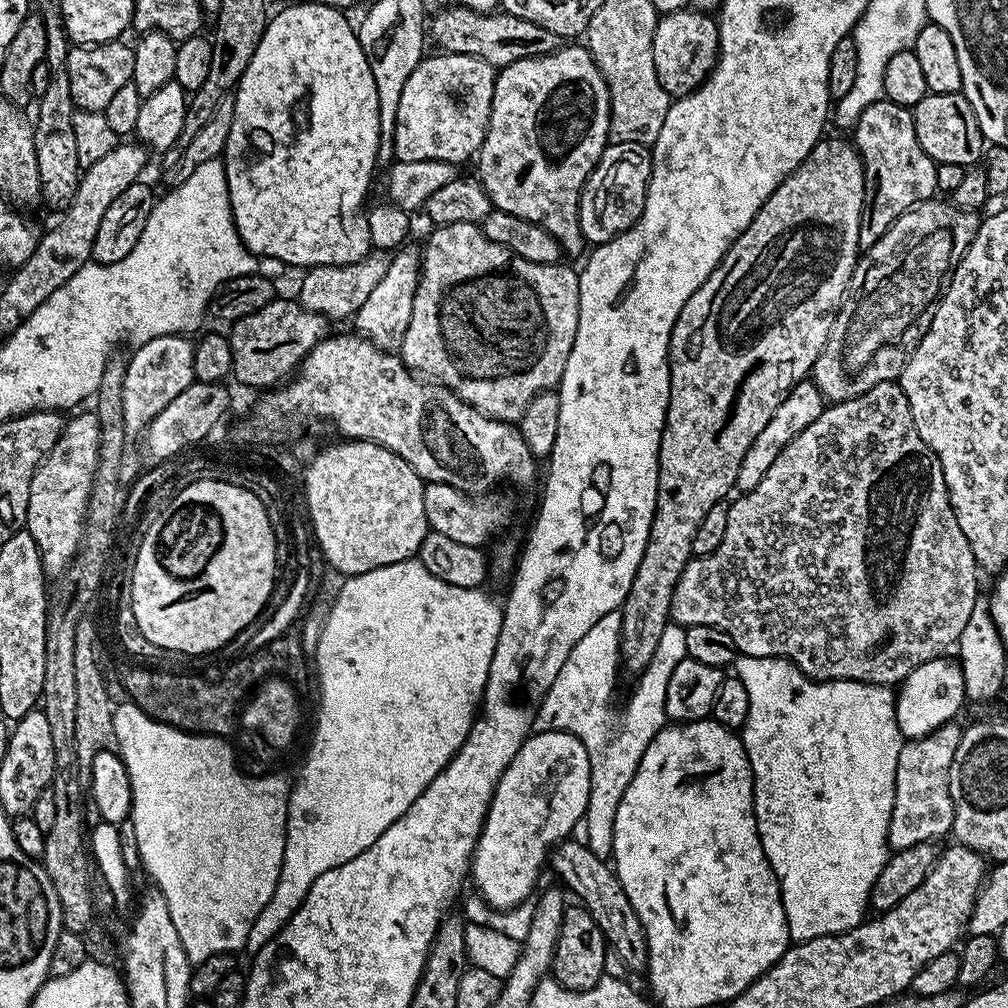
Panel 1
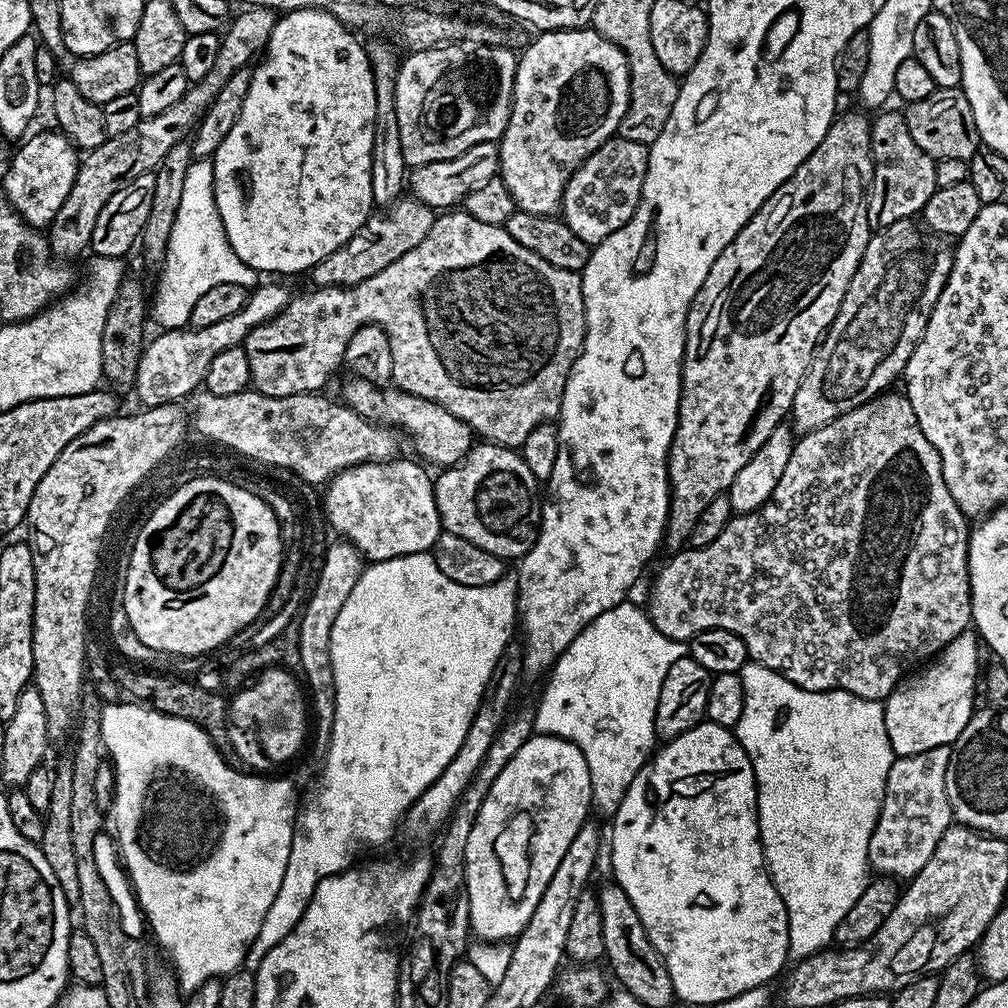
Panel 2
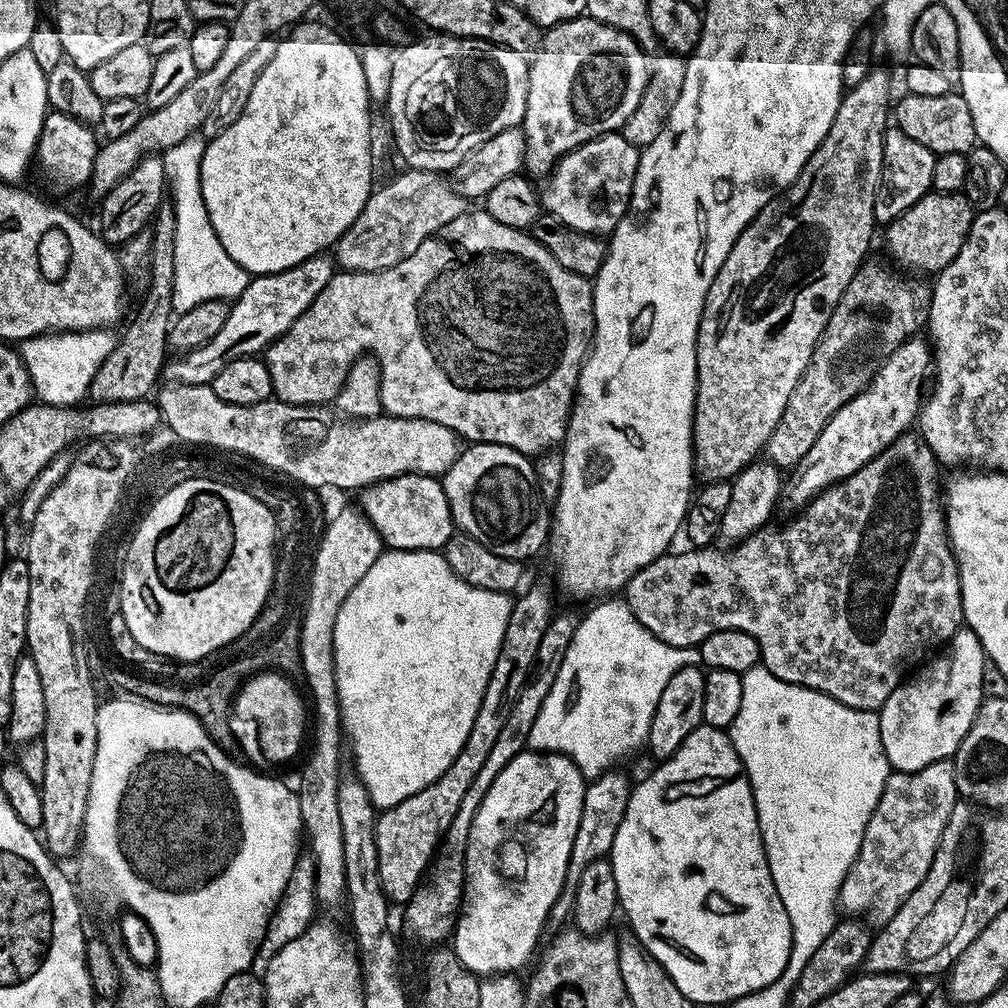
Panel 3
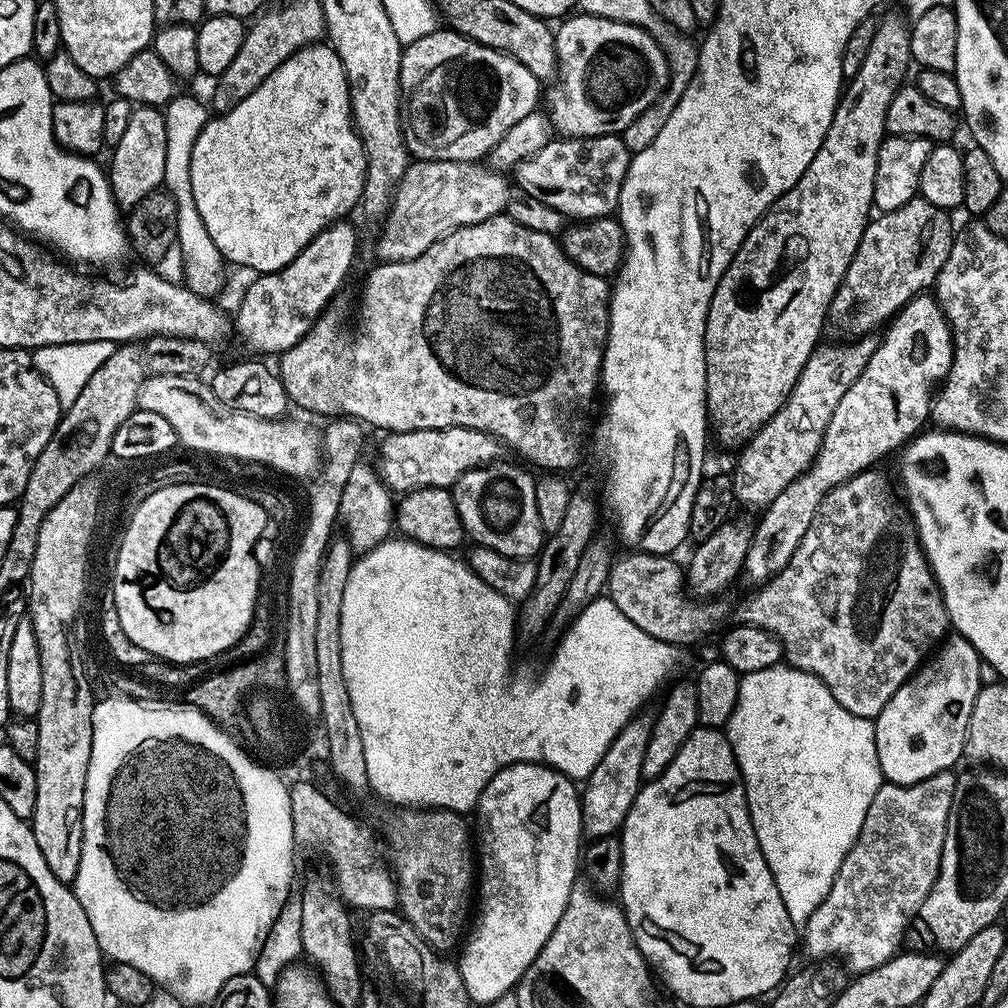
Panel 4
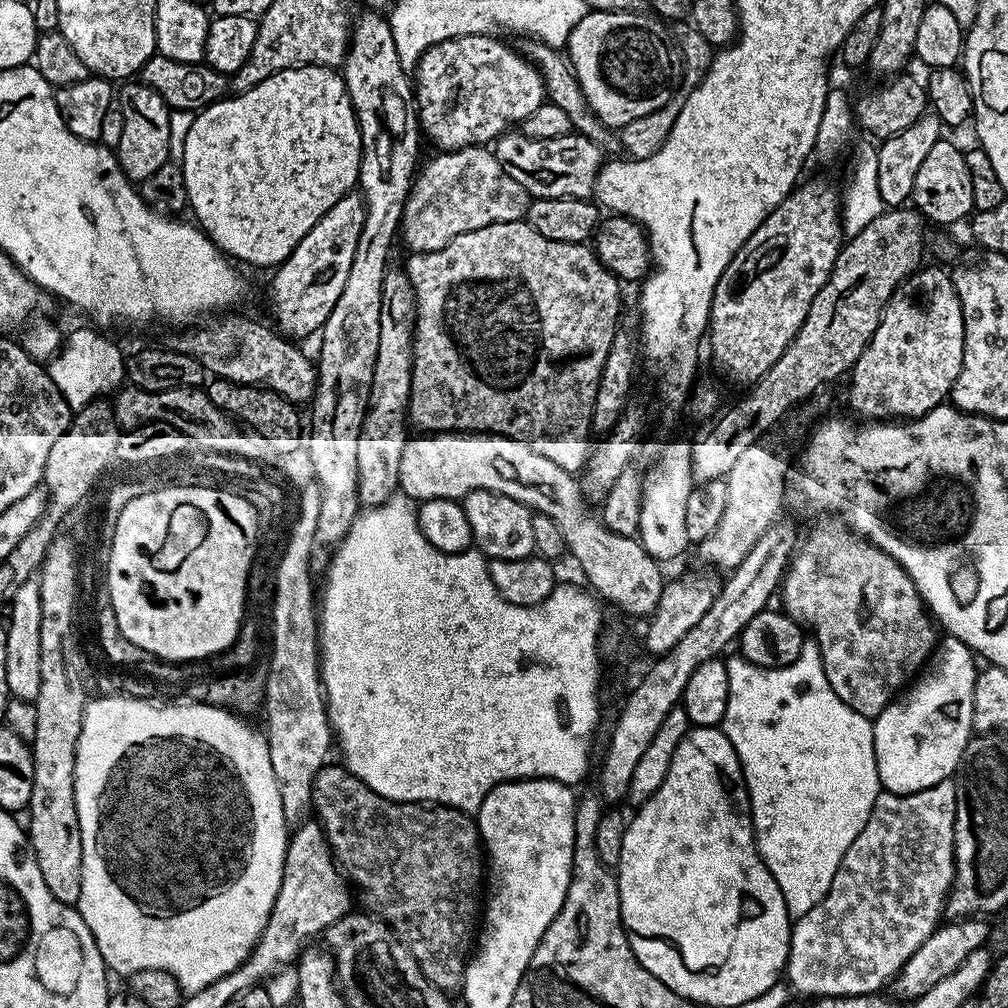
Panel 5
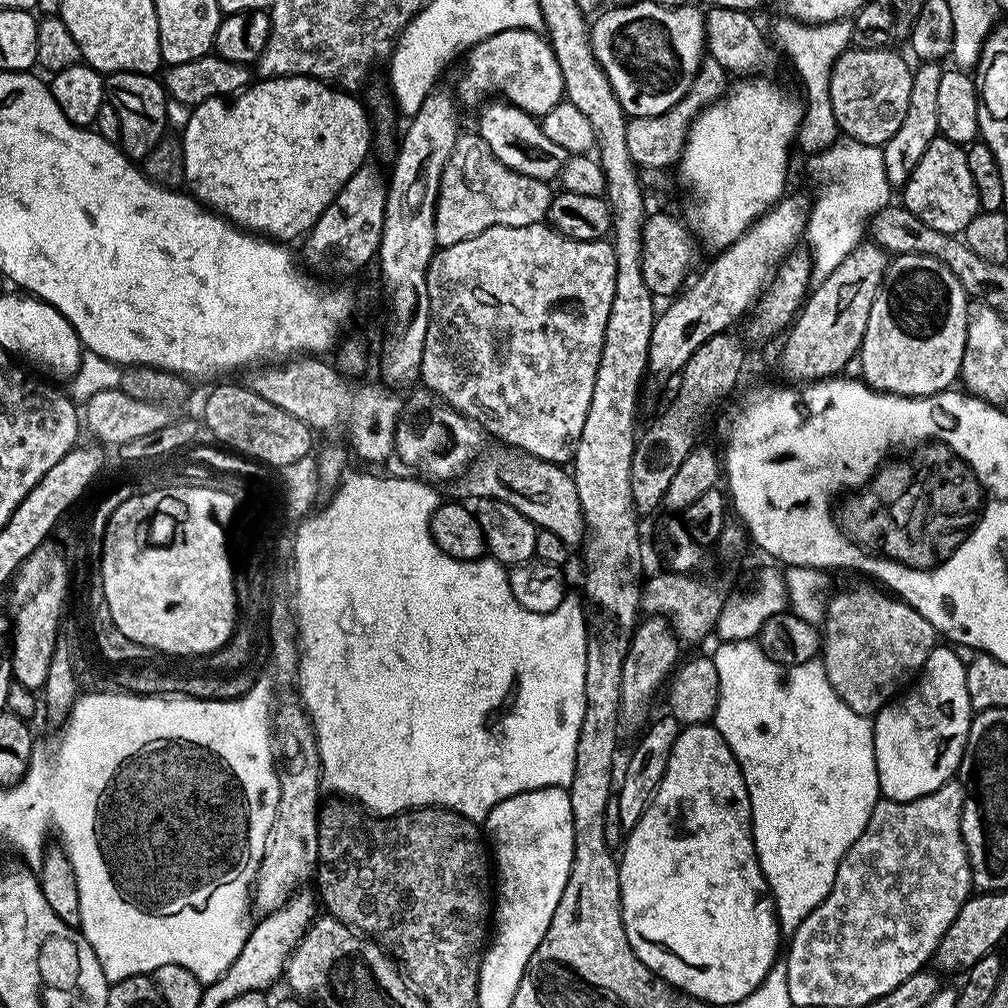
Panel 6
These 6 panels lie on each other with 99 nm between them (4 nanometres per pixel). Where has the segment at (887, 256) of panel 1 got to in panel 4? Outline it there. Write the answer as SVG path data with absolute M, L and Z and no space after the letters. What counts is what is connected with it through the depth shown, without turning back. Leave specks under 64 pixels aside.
M856 338L851 342L840 342L844 344L824 342L813 350L784 405L743 445L739 453L736 472L731 473L732 491L739 503L741 500L755 510L767 508L778 494L782 494L782 490L786 490L786 486L790 486L790 482L798 479L812 465L826 434L826 426L830 426L830 418L834 418L834 410L838 402L842 402L842 394L854 386L858 374L862 374L872 356L874 344L870 341L868 338Z

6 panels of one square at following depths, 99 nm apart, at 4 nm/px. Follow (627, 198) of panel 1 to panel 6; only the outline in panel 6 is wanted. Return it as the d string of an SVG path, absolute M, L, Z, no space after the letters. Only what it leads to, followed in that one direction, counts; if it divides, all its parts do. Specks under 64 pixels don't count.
M500 98L485 103L479 112L478 134L486 142L486 146L490 146L494 158L498 158L498 162L502 162L502 166L506 166L518 174L526 174L530 178L549 182L555 181L559 177L564 168L566 153L562 146L550 142L550 138L546 138L546 134L542 134L539 119L533 118L528 112L524 112L521 108L516 108L513 104Z

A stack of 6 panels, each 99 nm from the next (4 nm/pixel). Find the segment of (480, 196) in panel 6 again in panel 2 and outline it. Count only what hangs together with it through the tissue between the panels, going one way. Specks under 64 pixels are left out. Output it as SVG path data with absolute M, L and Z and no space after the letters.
M411 198L397 200L387 209L387 212L388 216L379 216L379 214L369 216L358 235L350 238L350 242L346 242L338 250L334 250L330 258L322 258L322 262L315 264L310 273L310 279L313 280L311 283L316 286L360 284L366 278L386 270L386 266L402 258L406 250L414 250L414 246L418 246L418 242L426 238L434 219L433 209Z

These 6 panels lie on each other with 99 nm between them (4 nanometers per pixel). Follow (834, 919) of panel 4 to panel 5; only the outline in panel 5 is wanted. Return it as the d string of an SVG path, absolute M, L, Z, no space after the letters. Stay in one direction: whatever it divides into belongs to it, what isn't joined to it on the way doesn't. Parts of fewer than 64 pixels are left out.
M955 779L943 780L933 788L905 796L881 791L874 810L870 810L870 818L866 818L866 826L850 842L834 874L834 882L830 882L830 890L814 910L792 925L786 980L793 993L801 992L807 998L870 996L879 993L883 984L884 987L891 985L914 950L941 927L944 901L956 876L955 821Z

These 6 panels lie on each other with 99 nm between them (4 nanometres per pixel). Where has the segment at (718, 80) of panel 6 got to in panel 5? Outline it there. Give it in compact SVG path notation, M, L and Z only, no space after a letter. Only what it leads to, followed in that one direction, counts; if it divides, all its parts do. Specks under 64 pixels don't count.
M680 22L675 25L674 43L678 49L679 59L682 61L680 87L676 89L670 102L666 102L666 106L658 106L658 110L654 110L642 118L634 118L634 122L626 122L626 126L619 129L620 146L625 157L633 160L650 158L650 154L654 154L664 145L674 122L678 122L678 114L682 114L682 106L686 102L688 94L699 86L708 72L708 67L712 65L714 46L710 42L706 42L706 38L702 38L702 34L698 34L698 30L693 28L691 23Z

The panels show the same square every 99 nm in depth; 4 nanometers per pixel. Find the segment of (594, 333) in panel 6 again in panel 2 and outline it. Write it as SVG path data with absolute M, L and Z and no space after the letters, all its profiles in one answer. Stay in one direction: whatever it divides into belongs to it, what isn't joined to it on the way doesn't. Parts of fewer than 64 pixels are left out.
M448 210L437 215L432 221L430 230L414 250L406 250L402 258L390 262L386 270L366 278L355 286L316 286L313 292L304 292L301 296L293 295L286 307L274 318L270 318L264 324L259 324L250 334L242 347L246 350L246 358L250 358L250 384L253 389L267 396L293 396L294 394L306 394L307 392L319 393L328 384L328 379L336 372L336 367L343 365L347 344L353 338L359 328L368 325L376 325L385 332L389 340L390 352L393 354L393 368L391 383L401 392L408 392L411 396L424 398L450 410L454 418L466 422L471 426L477 437L493 444L502 444L505 448L519 449L521 444L530 438L530 430L537 428L539 424L552 422L560 415L562 406L562 394L566 390L566 382L574 362L580 357L580 351L584 345L584 331L587 330L586 314L584 313L584 299L582 298L582 282L580 273L570 270L558 270L538 258L534 250L526 250L499 224L490 222L478 222L478 218L470 218L470 214L463 210Z

